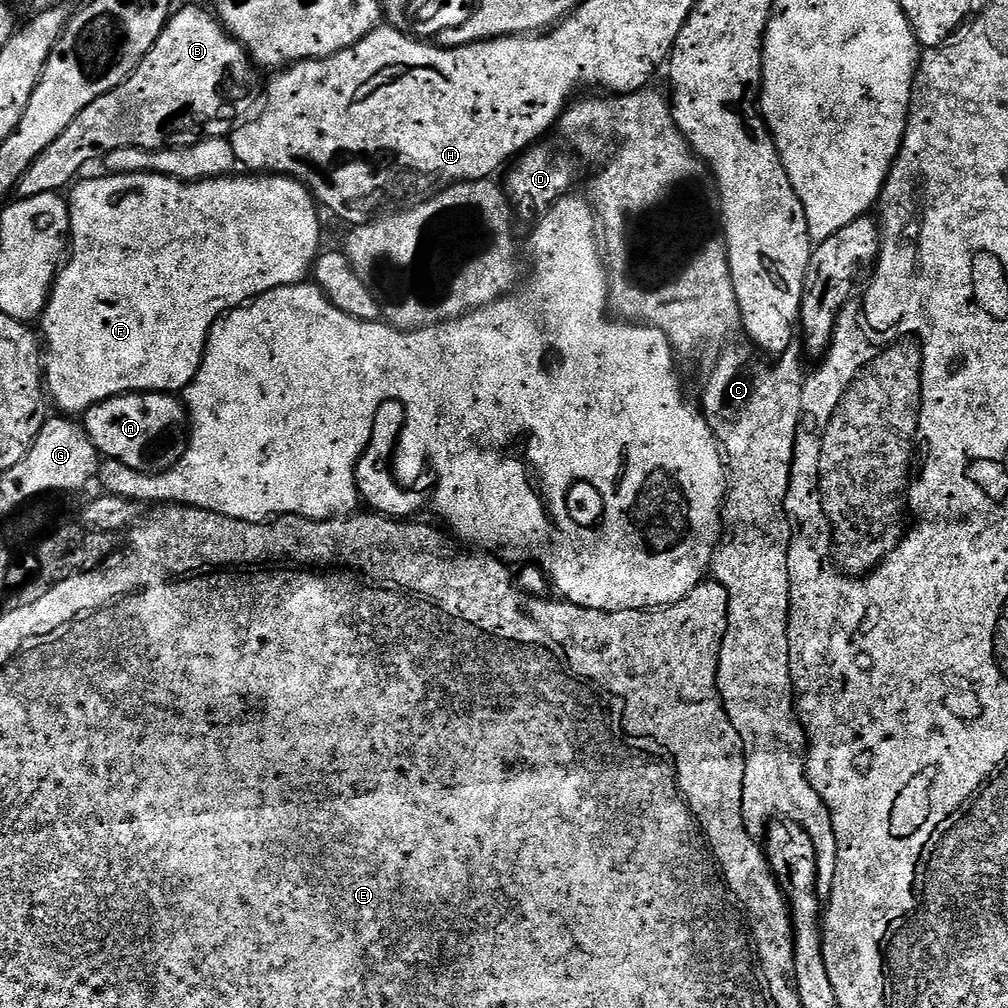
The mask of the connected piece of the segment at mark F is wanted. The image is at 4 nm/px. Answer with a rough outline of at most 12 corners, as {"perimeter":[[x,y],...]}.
{"perimeter":[[290,176],[81,179],[42,317],[83,414],[183,393],[217,318],[307,281]]}

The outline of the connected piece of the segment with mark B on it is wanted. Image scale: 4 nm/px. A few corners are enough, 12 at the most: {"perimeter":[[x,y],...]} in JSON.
{"perimeter":[[178,8],[150,54],[94,98],[15,195],[63,193],[114,150],[150,150],[188,98],[206,137],[262,92],[215,11]]}

